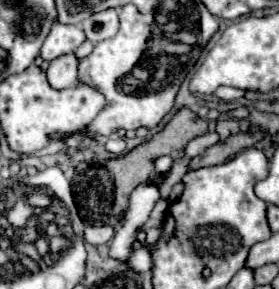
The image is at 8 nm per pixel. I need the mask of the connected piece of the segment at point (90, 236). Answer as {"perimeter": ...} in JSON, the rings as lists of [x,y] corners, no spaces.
{"perimeter":[[[88,226],[84,232],[84,238],[88,244],[92,246],[100,246],[100,244],[108,244],[114,236],[114,228],[112,226]]]}

